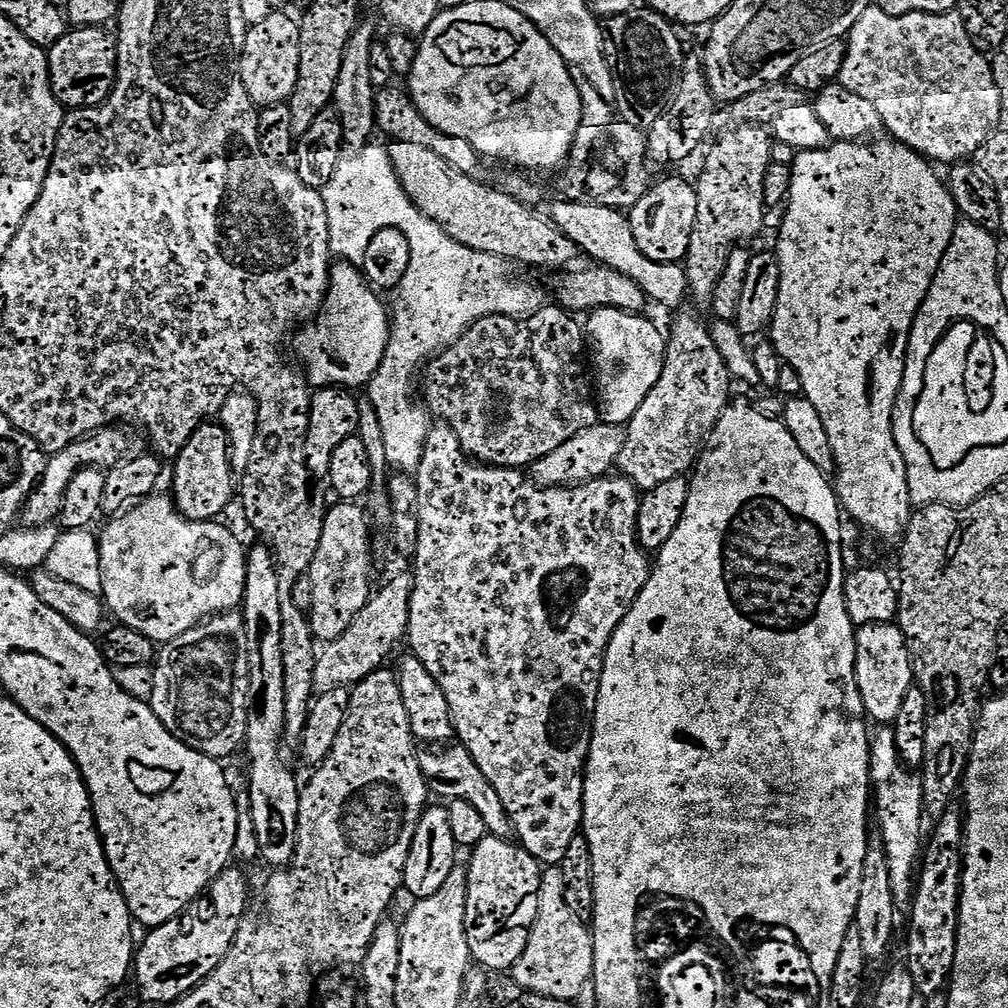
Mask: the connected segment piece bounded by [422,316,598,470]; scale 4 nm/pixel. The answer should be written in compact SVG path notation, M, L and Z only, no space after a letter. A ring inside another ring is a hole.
M487 316L471 324L468 333L457 344L433 356L423 369L423 403L427 411L451 428L465 453L481 465L509 470L527 469L598 422L594 398L528 398L528 388L550 388L548 382L544 384L540 378L532 378L532 368L536 368L532 364L538 364L540 360L536 350L532 350L532 342L536 340L532 340L534 332L530 328L532 324L527 318Z

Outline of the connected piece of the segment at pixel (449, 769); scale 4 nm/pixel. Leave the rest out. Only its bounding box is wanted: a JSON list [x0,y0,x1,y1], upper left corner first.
[418,744,514,839]

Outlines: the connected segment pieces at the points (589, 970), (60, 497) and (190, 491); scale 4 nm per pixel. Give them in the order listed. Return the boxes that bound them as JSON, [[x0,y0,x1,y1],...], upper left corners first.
[[510,867,594,1002],[22,427,124,529],[172,422,234,524]]

